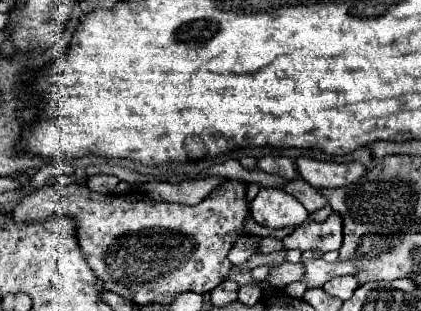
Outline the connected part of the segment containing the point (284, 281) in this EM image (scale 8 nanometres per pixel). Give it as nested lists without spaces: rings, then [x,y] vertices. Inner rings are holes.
[[[285,262],[285,264],[281,264],[281,266],[273,266],[273,268],[271,268],[271,274],[269,274],[267,282],[269,282],[273,288],[285,288],[287,284],[301,280],[303,274],[305,274],[303,262],[299,262],[299,264]]]

